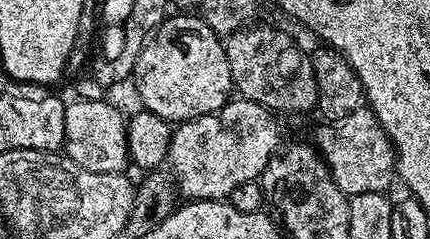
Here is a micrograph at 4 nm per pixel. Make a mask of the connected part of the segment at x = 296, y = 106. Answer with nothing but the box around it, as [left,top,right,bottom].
[224,25,318,115]

